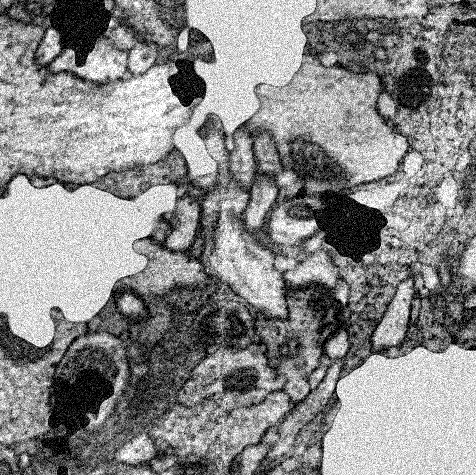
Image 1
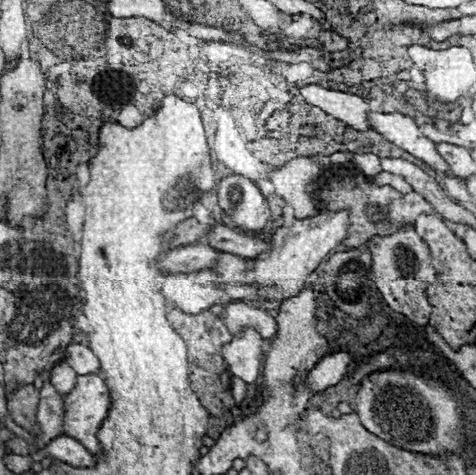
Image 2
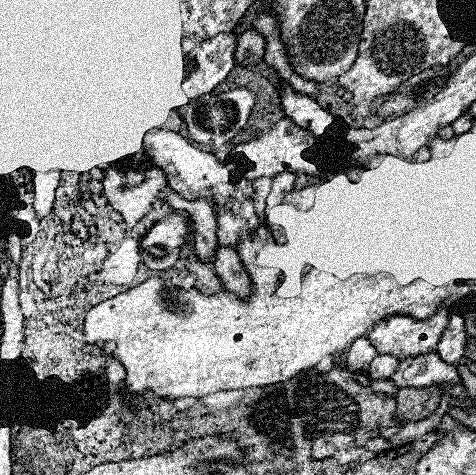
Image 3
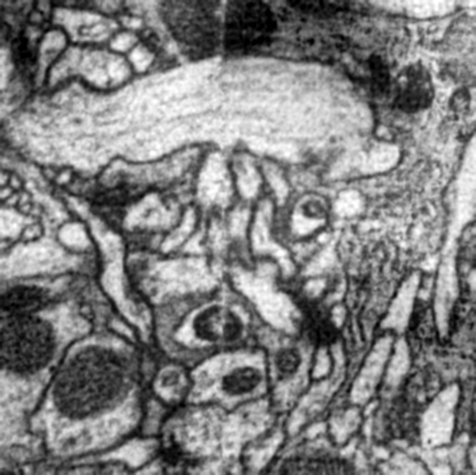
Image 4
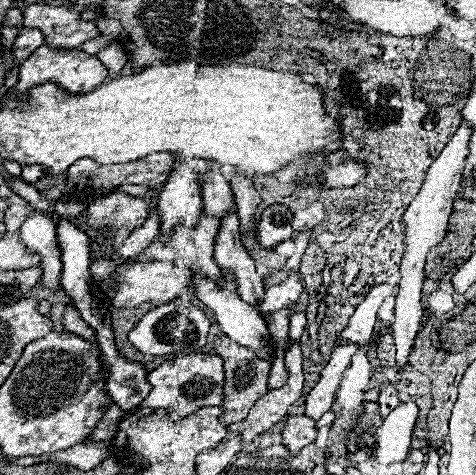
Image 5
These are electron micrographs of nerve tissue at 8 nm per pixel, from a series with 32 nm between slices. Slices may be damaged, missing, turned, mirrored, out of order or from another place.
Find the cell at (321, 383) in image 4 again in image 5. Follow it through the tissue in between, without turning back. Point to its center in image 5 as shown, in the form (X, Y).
(268, 411)

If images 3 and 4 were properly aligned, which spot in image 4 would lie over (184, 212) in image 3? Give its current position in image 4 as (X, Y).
(275, 241)

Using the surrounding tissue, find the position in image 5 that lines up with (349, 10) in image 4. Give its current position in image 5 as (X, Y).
(324, 23)

